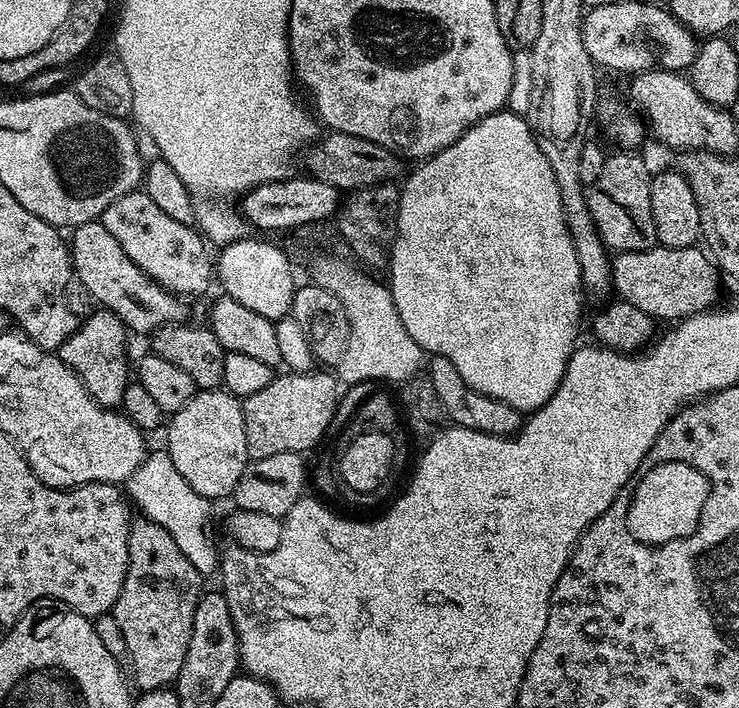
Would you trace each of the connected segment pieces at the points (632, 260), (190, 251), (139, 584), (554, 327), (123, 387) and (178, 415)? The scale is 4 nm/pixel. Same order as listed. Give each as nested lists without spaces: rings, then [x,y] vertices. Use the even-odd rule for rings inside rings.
[[[703,247],[661,248],[645,252],[621,252],[612,260],[612,288],[621,300],[638,306],[657,322],[679,322],[706,312],[720,296],[721,273]]]
[[[137,190],[110,202],[104,211],[102,223],[106,230],[110,230],[110,234],[114,234],[114,238],[118,238],[118,246],[130,254],[130,262],[134,262],[134,266],[141,268],[155,284],[177,297],[200,296],[214,284],[214,260],[213,257],[208,257],[210,248],[203,235],[193,225],[170,218],[144,191]]]
[[[143,518],[131,521],[128,530],[128,569],[126,582],[122,586],[122,594],[118,594],[118,602],[113,606],[110,615],[122,629],[122,638],[126,638],[127,659],[132,660],[132,668],[136,671],[136,684],[144,692],[152,692],[156,688],[167,688],[175,685],[176,676],[182,670],[182,662],[186,658],[186,650],[190,646],[190,634],[194,626],[194,610],[202,595],[202,577],[194,566],[190,566],[186,554],[178,550],[174,538],[162,530],[154,522]]]
[[[507,110],[482,118],[477,124],[470,126],[470,130],[466,130],[466,134],[458,138],[458,142],[446,146],[446,150],[442,150],[437,156],[429,156],[413,168],[416,169],[407,173],[408,181],[406,176],[400,188],[396,241],[390,261],[390,287],[394,306],[398,306],[398,318],[402,318],[406,334],[410,334],[414,342],[418,342],[421,350],[432,356],[450,358],[450,362],[454,362],[454,370],[458,370],[469,388],[506,402],[522,414],[531,414],[549,400],[562,382],[572,353],[578,347],[576,335],[580,332],[580,307],[586,299],[582,270],[578,266],[578,254],[574,250],[572,235],[564,217],[562,194],[554,178],[554,170],[550,170],[550,162],[546,162],[546,154],[542,154],[527,119]]]
[[[95,310],[88,317],[79,321],[74,334],[62,342],[58,355],[63,364],[72,369],[72,373],[86,386],[86,390],[106,410],[120,408],[126,394],[128,377],[128,348],[124,343],[130,337],[130,330],[117,312]]]
[[[200,390],[182,410],[171,413],[166,424],[166,451],[174,466],[209,502],[231,497],[238,478],[248,469],[250,457],[246,446],[244,406],[237,397],[223,390]]]

